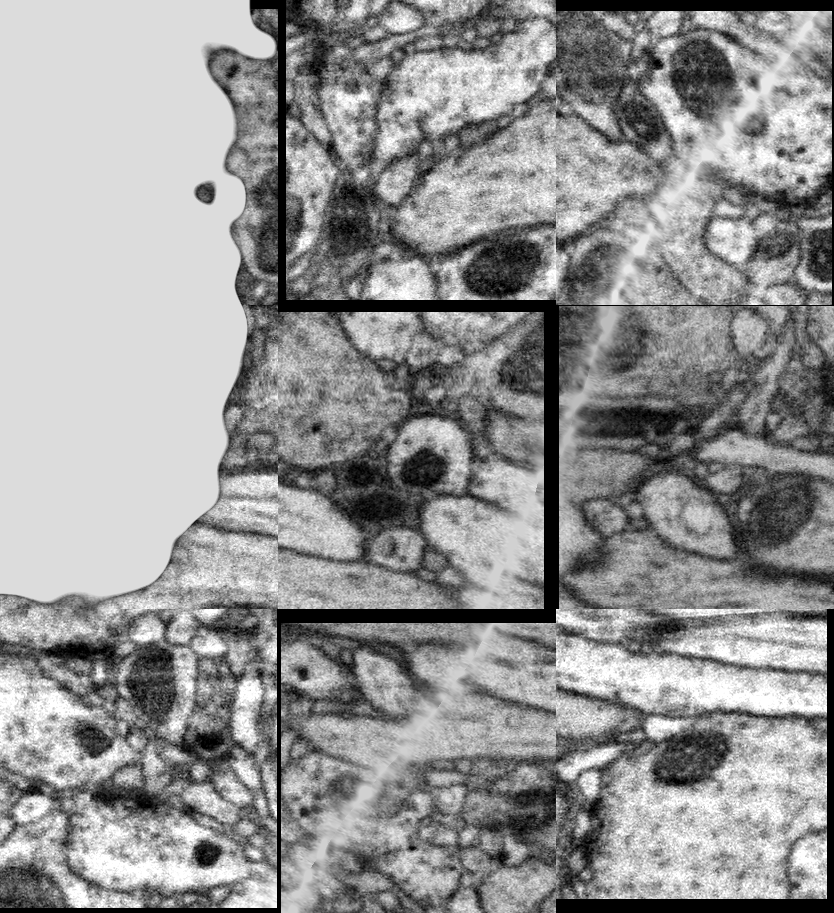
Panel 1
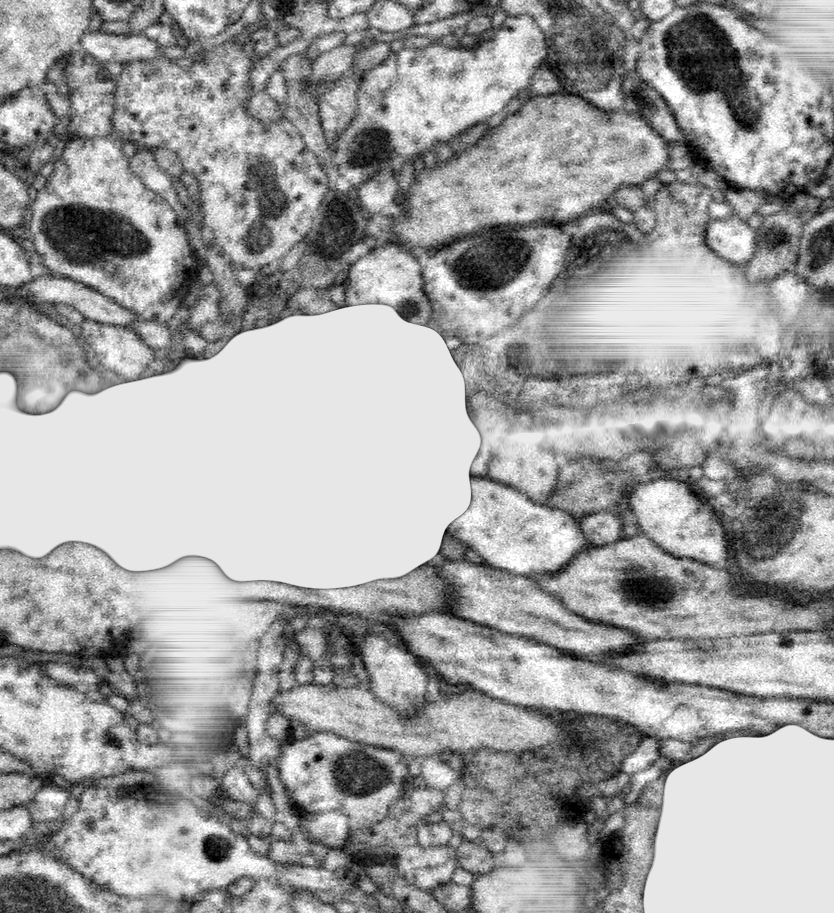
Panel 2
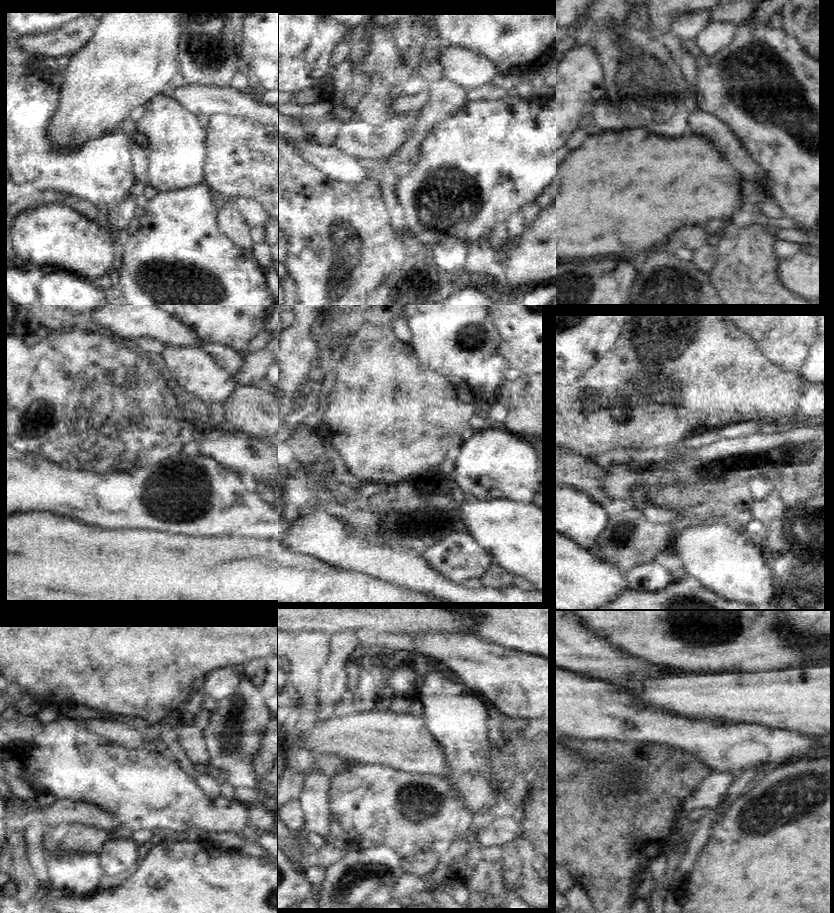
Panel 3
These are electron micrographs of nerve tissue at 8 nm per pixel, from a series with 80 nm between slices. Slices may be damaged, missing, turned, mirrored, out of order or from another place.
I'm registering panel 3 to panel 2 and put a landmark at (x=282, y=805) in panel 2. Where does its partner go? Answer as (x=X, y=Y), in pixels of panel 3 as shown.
(x=341, y=836)

